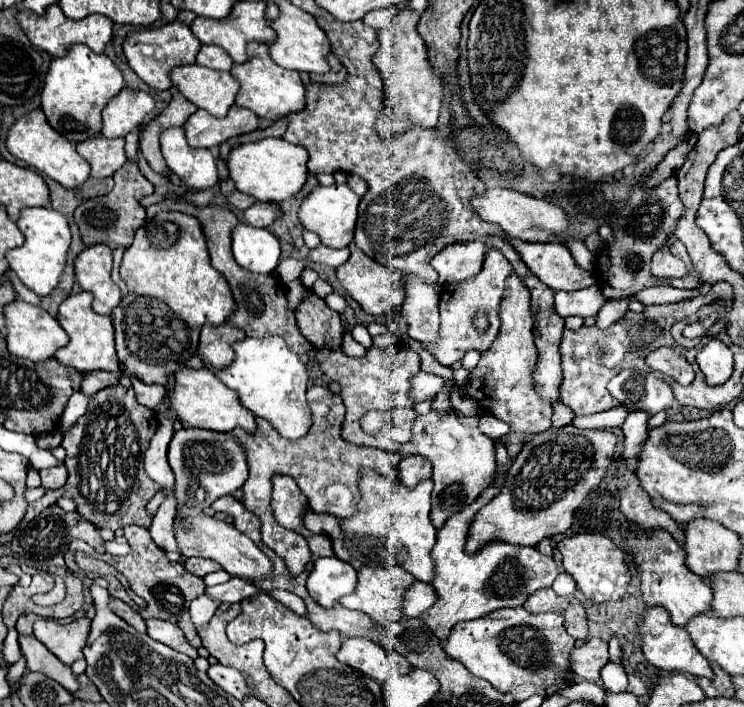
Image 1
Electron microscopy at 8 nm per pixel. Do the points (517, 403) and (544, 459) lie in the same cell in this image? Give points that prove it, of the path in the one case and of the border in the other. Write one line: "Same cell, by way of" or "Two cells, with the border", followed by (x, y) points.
Two cells, with the border (533, 435), (536, 433), (546, 432), (547, 430), (549, 430), (549, 428), (552, 427)

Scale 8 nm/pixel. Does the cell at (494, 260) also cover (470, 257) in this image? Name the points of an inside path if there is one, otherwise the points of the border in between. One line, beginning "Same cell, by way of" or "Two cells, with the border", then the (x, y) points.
Two cells, with the border (441, 288), (444, 285), (472, 280), (475, 276), (478, 276), (485, 261), (485, 254), (487, 254), (489, 248)

